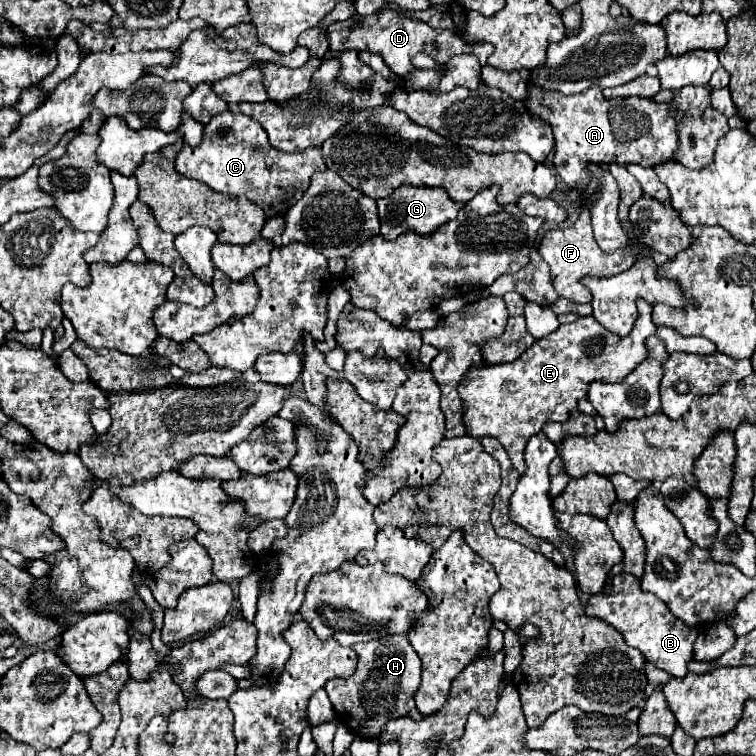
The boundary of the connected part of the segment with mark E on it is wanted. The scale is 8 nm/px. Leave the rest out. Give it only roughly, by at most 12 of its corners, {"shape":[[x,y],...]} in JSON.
{"shape":[[593,316],[459,386],[469,436],[497,438],[519,474],[531,436],[565,422],[591,382],[621,382],[657,326]]}

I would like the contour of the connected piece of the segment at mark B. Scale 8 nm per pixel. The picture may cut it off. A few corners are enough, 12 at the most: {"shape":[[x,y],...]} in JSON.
{"shape":[[625,572],[585,612],[683,678],[697,628]]}

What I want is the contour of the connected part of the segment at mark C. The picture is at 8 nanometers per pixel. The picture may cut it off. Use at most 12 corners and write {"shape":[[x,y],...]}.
{"shape":[[223,112],[177,172],[283,216],[327,168],[319,146],[295,154],[261,124]]}

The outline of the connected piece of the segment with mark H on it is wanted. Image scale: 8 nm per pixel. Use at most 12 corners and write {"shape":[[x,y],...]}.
{"shape":[[405,636],[355,644],[353,676],[325,684],[361,738],[407,716],[421,660]]}

